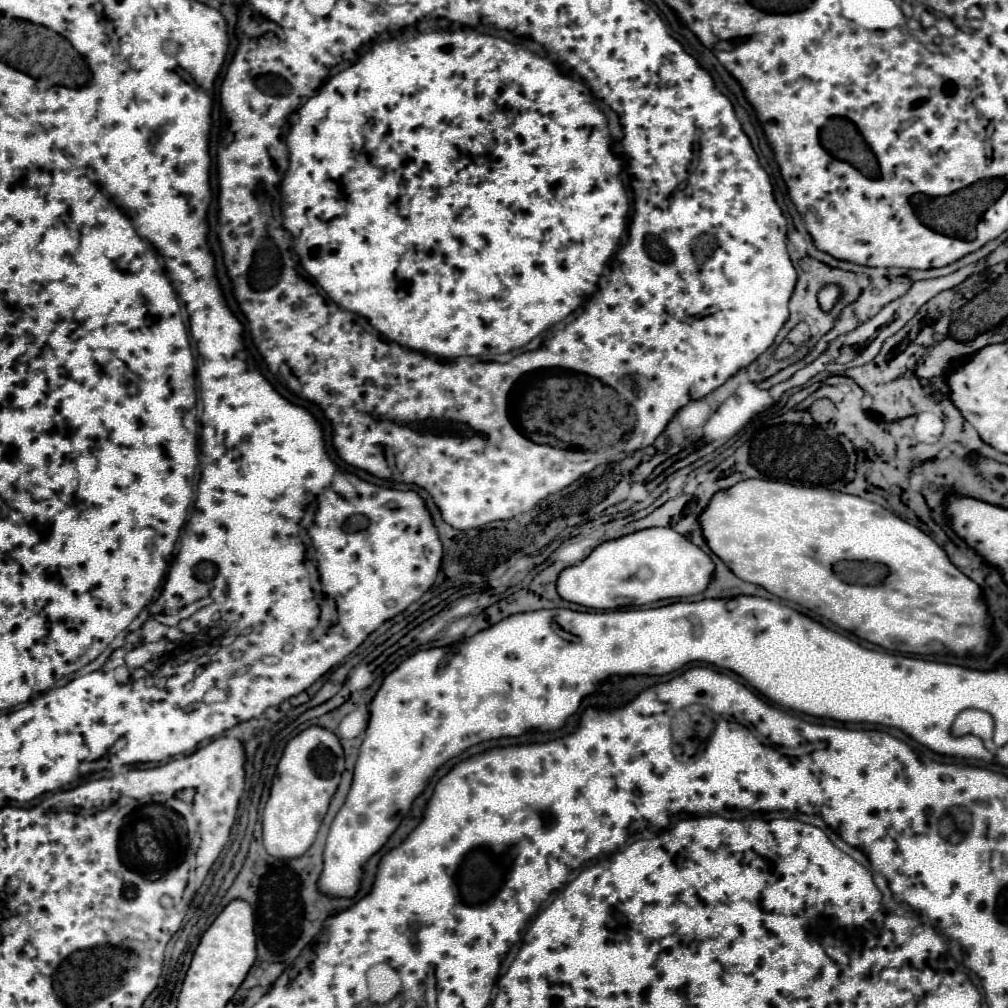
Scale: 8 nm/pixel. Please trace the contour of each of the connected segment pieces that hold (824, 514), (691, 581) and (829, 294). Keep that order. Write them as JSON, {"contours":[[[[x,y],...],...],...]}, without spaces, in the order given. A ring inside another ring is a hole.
{"contours":[[[[746,479],[746,481],[738,481],[730,489],[724,489],[724,491],[718,491],[716,495],[712,495],[708,507],[700,513],[700,527],[704,531],[704,539],[706,539],[708,547],[712,549],[712,553],[718,555],[736,577],[740,577],[740,579],[744,579],[748,583],[760,585],[760,587],[764,587],[766,591],[770,591],[772,595],[776,595],[780,599],[786,599],[786,601],[792,601],[792,603],[802,605],[806,609],[812,609],[816,615],[826,617],[834,625],[838,625],[838,627],[842,627],[842,629],[858,635],[864,641],[880,645],[880,647],[884,647],[888,651],[902,651],[902,653],[954,653],[954,655],[976,653],[976,655],[980,655],[992,643],[990,627],[988,627],[988,613],[986,613],[986,605],[982,601],[980,587],[972,579],[968,579],[964,573],[960,573],[950,563],[950,559],[946,557],[946,553],[926,533],[922,533],[918,527],[914,527],[914,525],[898,519],[894,513],[886,511],[884,507],[880,507],[880,505],[876,505],[872,501],[866,501],[862,497],[846,495],[846,493],[840,493],[840,491],[830,491],[830,489],[824,489],[824,487],[796,487],[796,485],[782,483],[782,481]],[[840,559],[874,559],[876,563],[884,563],[890,569],[890,573],[888,573],[888,577],[880,585],[874,585],[874,587],[848,585],[848,583],[842,583],[832,573],[832,563],[836,563]],[[934,641],[940,641],[940,647],[932,647]]],[[[652,527],[600,543],[586,559],[560,573],[556,589],[562,599],[590,609],[640,607],[660,599],[702,593],[712,573],[714,563],[710,557],[684,535],[670,527]]],[[[826,287],[826,289],[822,289],[820,295],[818,295],[818,299],[820,299],[820,307],[822,307],[824,311],[828,311],[828,309],[836,303],[838,295],[840,295],[838,287]]]]}

